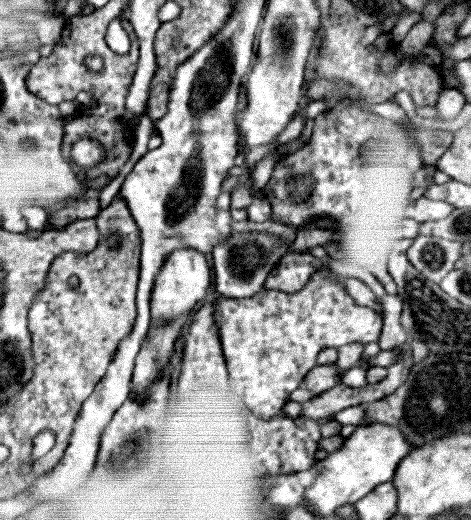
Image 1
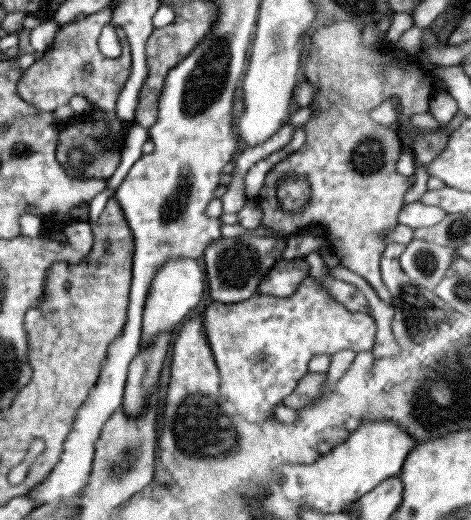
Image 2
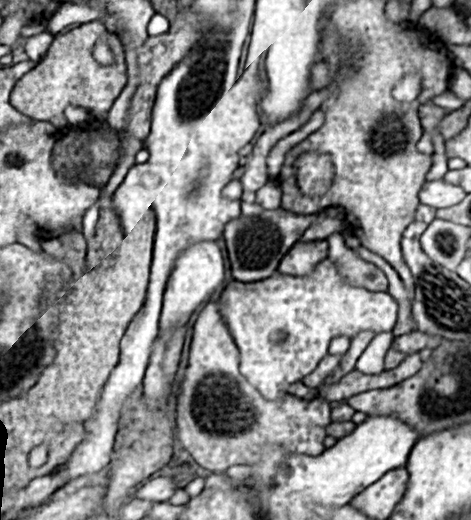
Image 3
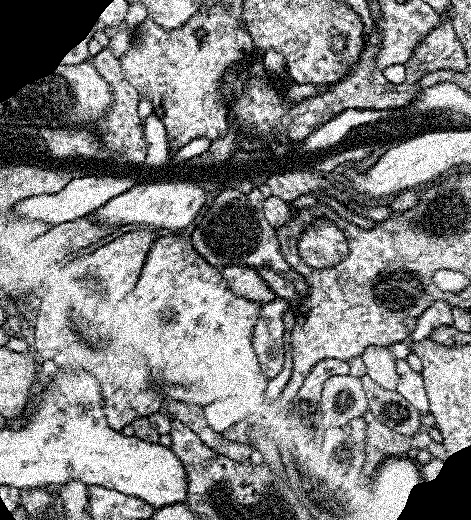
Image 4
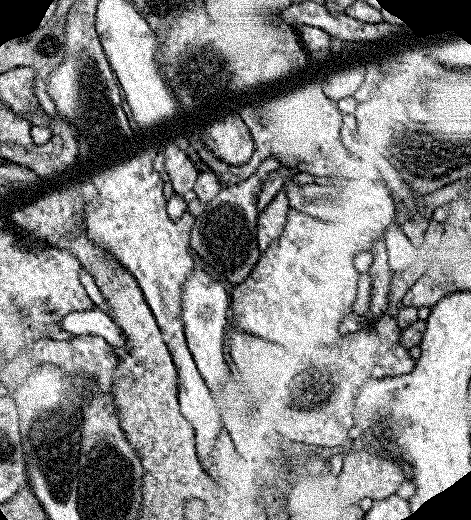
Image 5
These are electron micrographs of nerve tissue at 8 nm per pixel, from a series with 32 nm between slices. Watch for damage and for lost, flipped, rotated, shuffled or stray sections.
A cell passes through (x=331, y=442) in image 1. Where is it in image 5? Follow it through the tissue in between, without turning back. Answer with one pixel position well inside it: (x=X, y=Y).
(x=408, y=339)

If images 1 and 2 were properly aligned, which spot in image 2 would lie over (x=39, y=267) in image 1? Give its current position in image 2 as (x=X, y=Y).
(x=32, y=273)

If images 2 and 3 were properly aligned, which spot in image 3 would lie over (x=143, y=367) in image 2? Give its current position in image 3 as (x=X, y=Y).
(x=163, y=346)

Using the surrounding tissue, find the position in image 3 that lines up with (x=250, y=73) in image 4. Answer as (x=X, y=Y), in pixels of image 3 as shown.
(x=72, y=142)

